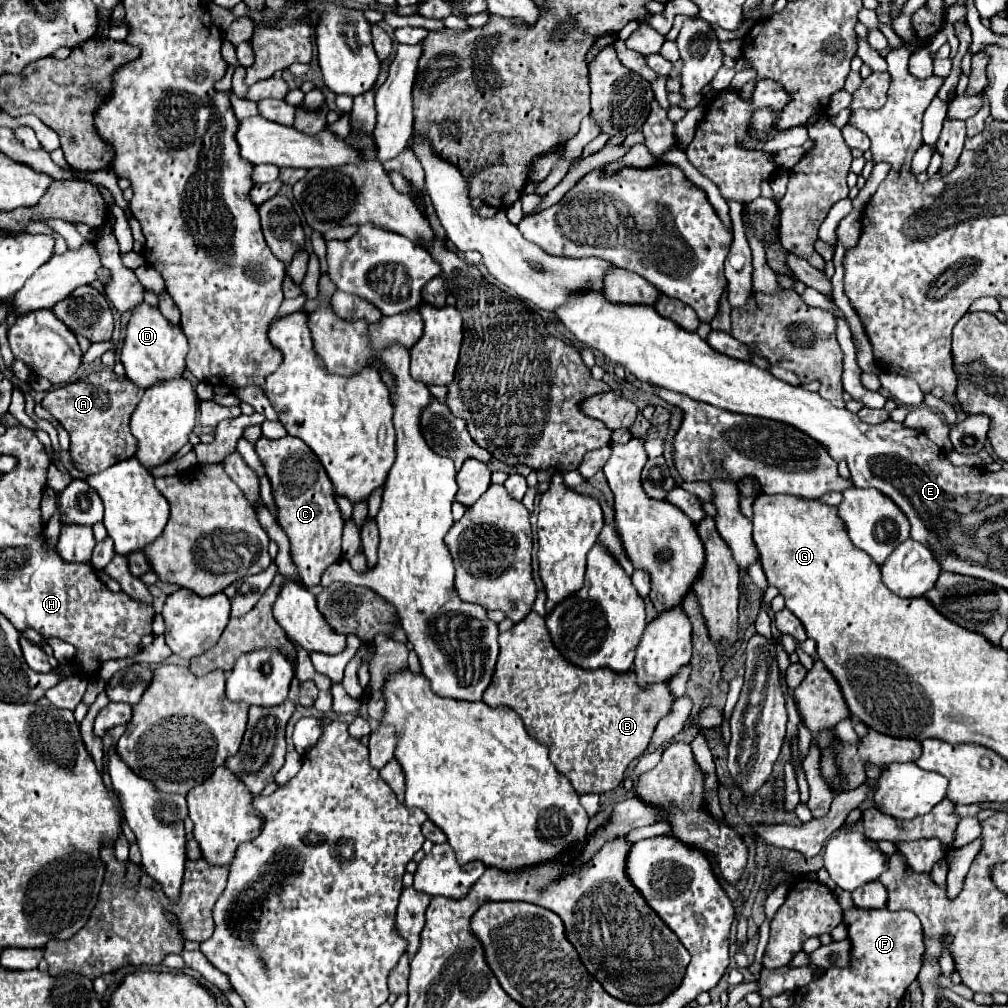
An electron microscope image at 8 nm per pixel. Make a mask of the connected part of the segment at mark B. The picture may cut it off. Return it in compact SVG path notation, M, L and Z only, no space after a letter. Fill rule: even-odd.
M534 610L512 630L500 636L500 656L494 672L494 680L482 698L490 706L510 706L522 718L526 732L550 750L550 760L564 774L578 794L608 792L614 790L622 780L632 760L636 760L650 742L652 732L660 718L664 718L674 704L674 696L668 682L658 682L642 688L632 670L618 674L610 668L586 670L570 664L550 640L546 620Z

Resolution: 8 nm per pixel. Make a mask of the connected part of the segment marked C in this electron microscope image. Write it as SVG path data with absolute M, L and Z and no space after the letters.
M284 436L280 440L268 440L268 438L260 438L256 442L256 452L266 468L266 474L270 478L272 484L272 492L274 492L274 500L278 506L278 524L282 526L282 530L288 534L290 538L290 552L292 552L292 560L298 566L300 578L306 586L314 586L320 584L320 576L322 572L338 562L342 558L342 530L344 530L344 518L342 512L334 500L334 486L322 466L322 462L318 460L318 456L300 440L300 438L292 438L292 436Z

